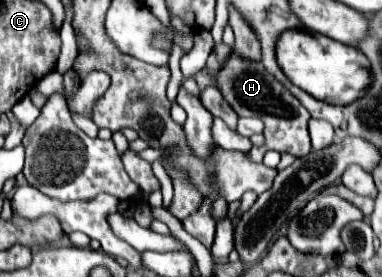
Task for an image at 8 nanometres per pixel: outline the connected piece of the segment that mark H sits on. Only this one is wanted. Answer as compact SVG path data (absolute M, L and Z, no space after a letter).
M231 56L227 64L217 72L217 88L221 90L223 98L231 104L231 108L239 116L255 116L261 118L265 124L265 148L293 154L295 158L301 158L311 152L307 122L309 112L295 100L295 96L289 94L265 68L261 62L245 62L239 56Z

